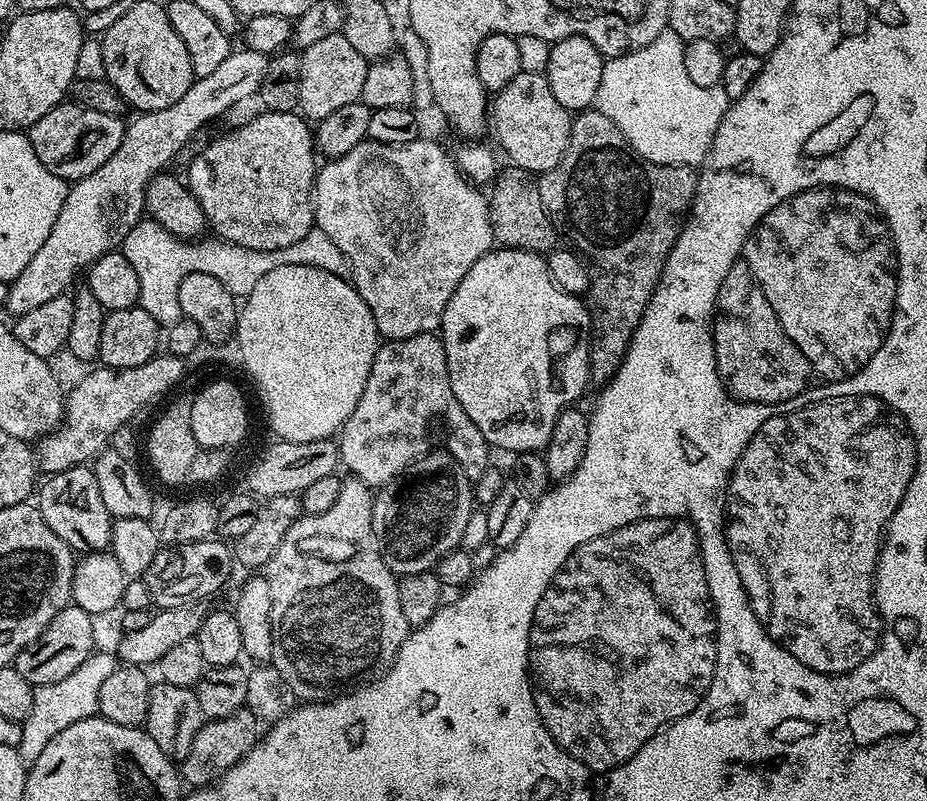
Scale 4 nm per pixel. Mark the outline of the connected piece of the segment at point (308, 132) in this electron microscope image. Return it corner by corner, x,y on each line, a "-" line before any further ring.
261,111
261,116
237,126
233,132
212,140
192,156
186,185
205,212
207,227
221,240
250,250
278,250
299,242
314,227
314,185
318,153
309,121
296,112

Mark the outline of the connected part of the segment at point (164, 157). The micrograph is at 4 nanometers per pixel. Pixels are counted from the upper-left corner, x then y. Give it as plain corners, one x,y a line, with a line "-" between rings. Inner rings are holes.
245,47
233,49
212,74
193,79
189,90
186,90
182,98
173,105
163,110
135,115
135,119
127,123
122,145
115,151
113,157
105,165
94,170
92,174
75,181
69,187
66,202
63,203
58,219
54,222
54,229
50,230
49,237
38,248
34,257
30,258
25,269
18,274
18,278
9,283
5,311
9,311
13,317
21,316
37,306
42,306
45,302
50,302
50,299
63,295
79,271
81,273
102,254
117,249
123,243
126,234
143,217
146,188
151,179
161,173
171,163
173,157
185,149
183,147
186,142
203,124
216,119
250,96
255,97
259,93
262,74
269,62
270,58
258,51

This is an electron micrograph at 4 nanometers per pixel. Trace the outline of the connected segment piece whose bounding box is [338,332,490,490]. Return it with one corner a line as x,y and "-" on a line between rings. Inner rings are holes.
427,332
414,338
384,340
374,354
362,398
338,433
340,464
348,467
355,479
379,490
417,459
416,443
423,438
428,423
436,419
448,427
447,451
475,482
490,465
490,446
482,438
482,430
470,422
470,414
462,410
462,402
454,398
443,339

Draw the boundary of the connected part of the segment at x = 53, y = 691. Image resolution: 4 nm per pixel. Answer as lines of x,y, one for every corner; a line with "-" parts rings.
94,650
90,658
86,658
78,669
69,677
59,682
46,683
35,687
33,705
30,714
22,722
22,741
19,742
17,752
26,766
30,766
38,760
45,750
46,745
56,734
72,726
74,722
85,720
95,715
99,708
98,692
102,688
102,682
113,673
116,667
115,655
111,652

